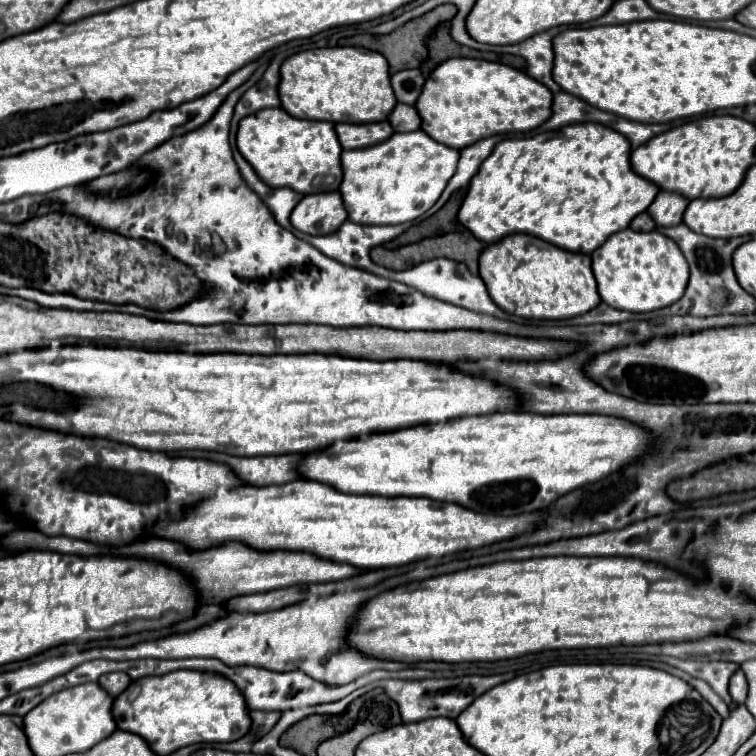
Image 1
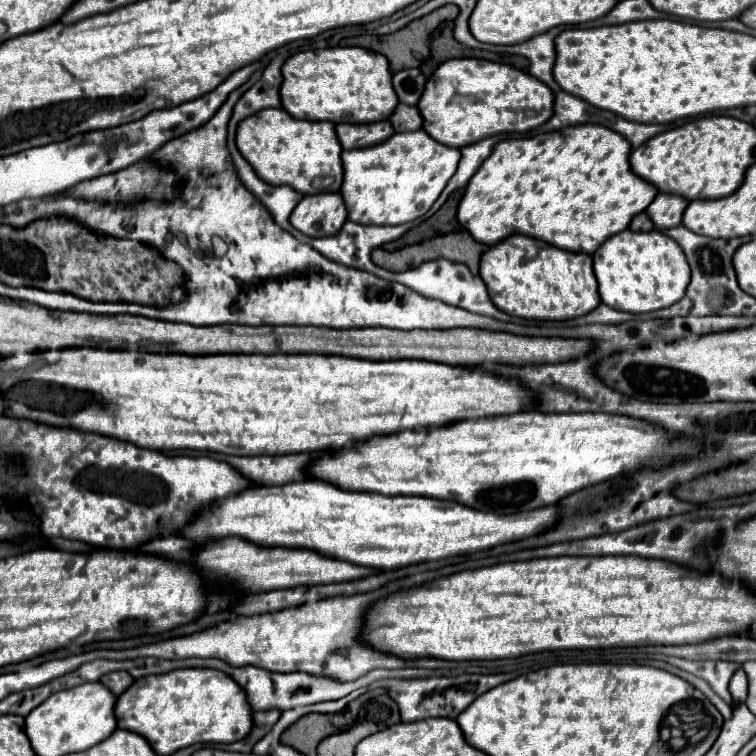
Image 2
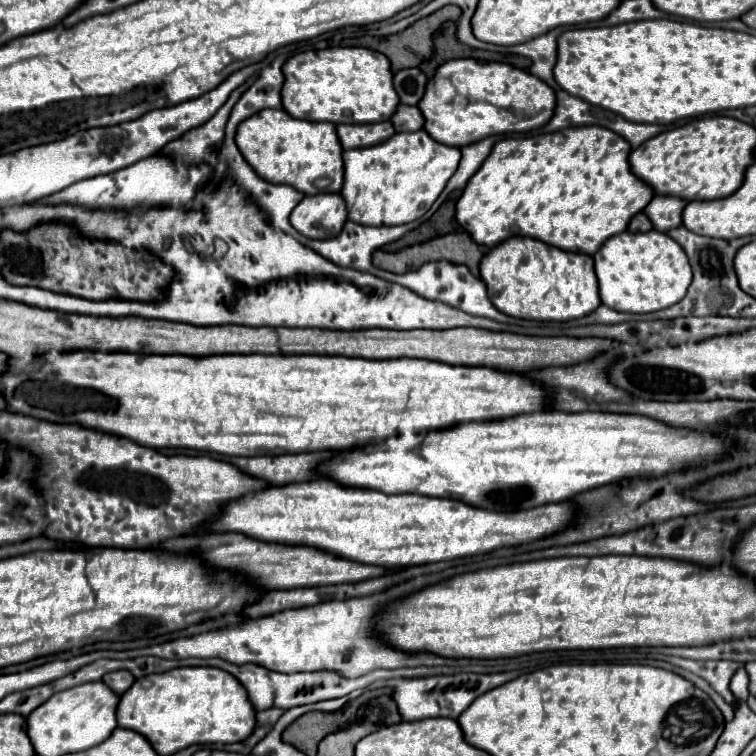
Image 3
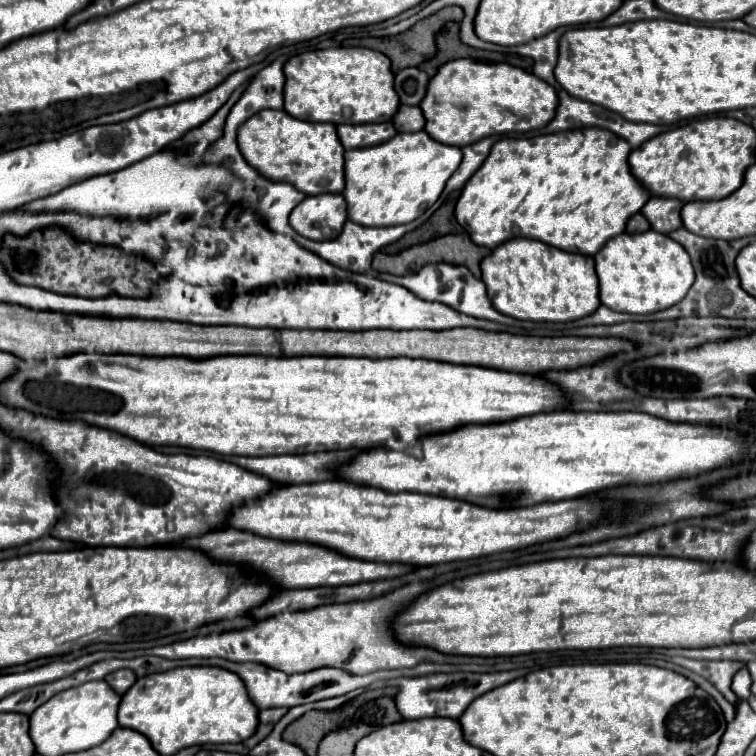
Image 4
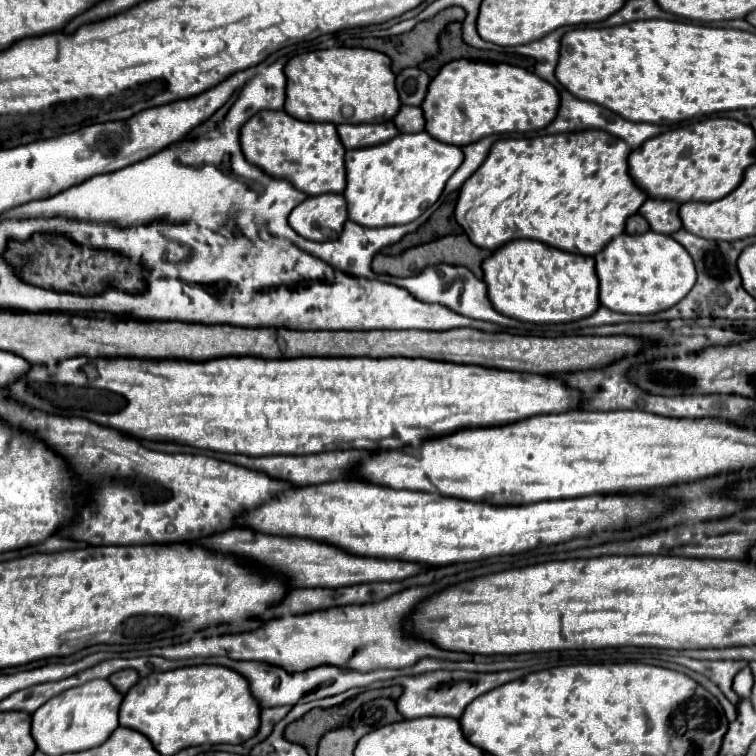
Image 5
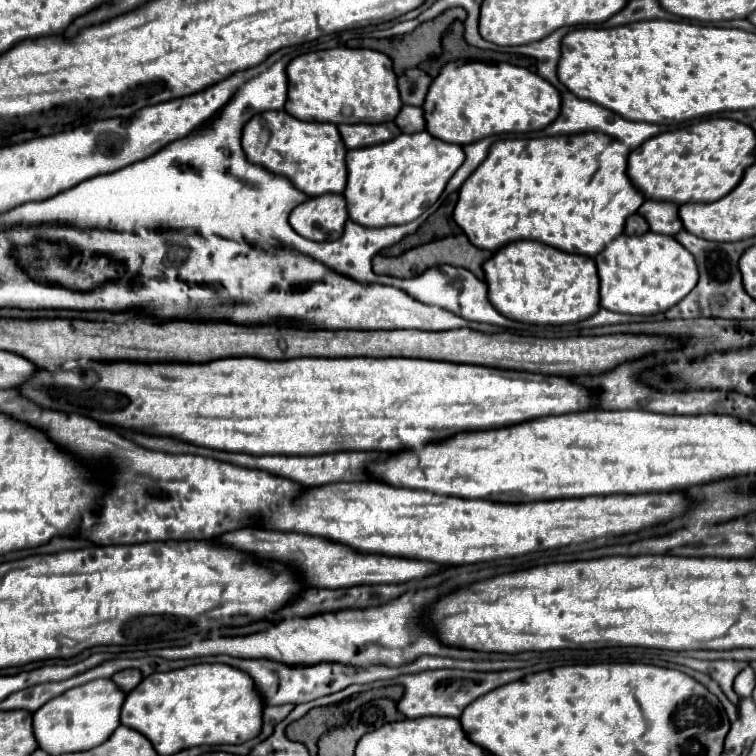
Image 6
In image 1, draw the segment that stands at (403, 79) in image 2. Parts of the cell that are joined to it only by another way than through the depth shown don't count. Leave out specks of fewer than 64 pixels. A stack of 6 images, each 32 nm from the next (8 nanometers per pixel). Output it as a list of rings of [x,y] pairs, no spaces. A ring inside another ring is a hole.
[[[402,70],[392,76],[392,88],[398,102],[414,104],[422,92],[422,86],[424,86],[424,76],[420,74],[420,70]]]

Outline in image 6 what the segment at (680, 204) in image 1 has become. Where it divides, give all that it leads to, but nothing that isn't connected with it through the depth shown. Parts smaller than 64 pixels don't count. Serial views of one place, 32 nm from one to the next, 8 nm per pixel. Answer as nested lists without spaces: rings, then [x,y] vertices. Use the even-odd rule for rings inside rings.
[[[646,200],[638,210],[650,224],[652,232],[674,236],[682,230],[682,220],[678,216],[678,206],[672,202]]]

